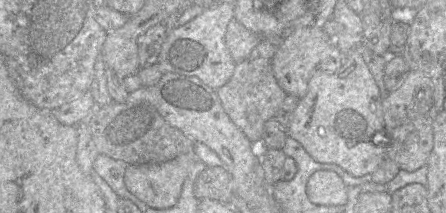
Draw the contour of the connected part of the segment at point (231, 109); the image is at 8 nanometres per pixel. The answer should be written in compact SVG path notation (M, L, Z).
M248 58L236 64L231 79L217 90L217 95L230 120L251 143L260 145L265 123L276 116L287 94L275 78L271 61L262 58Z

